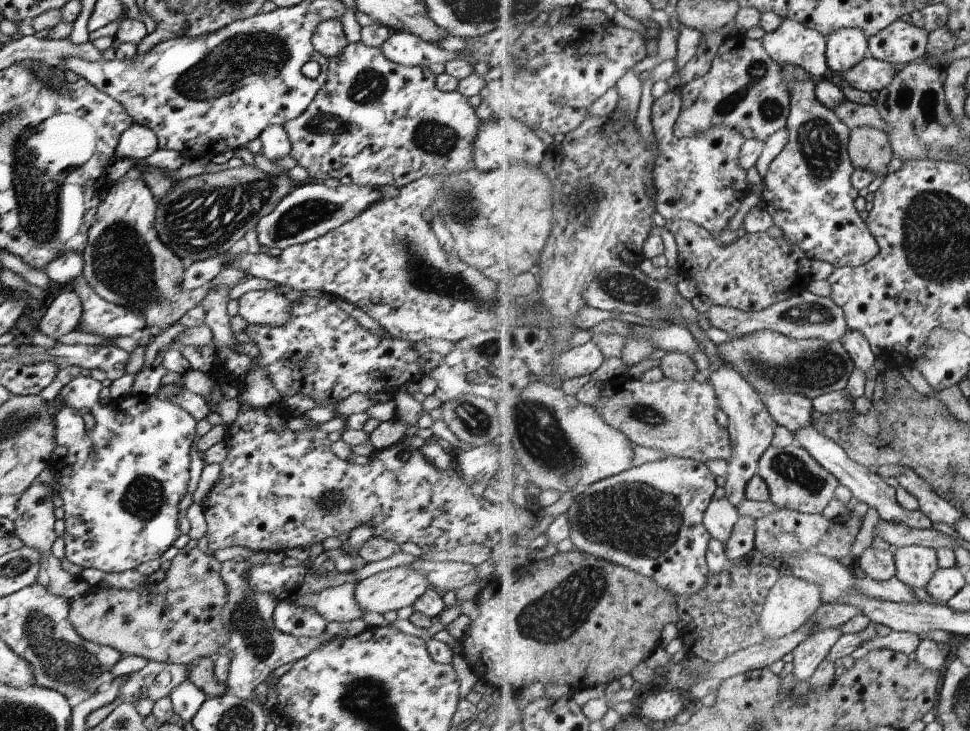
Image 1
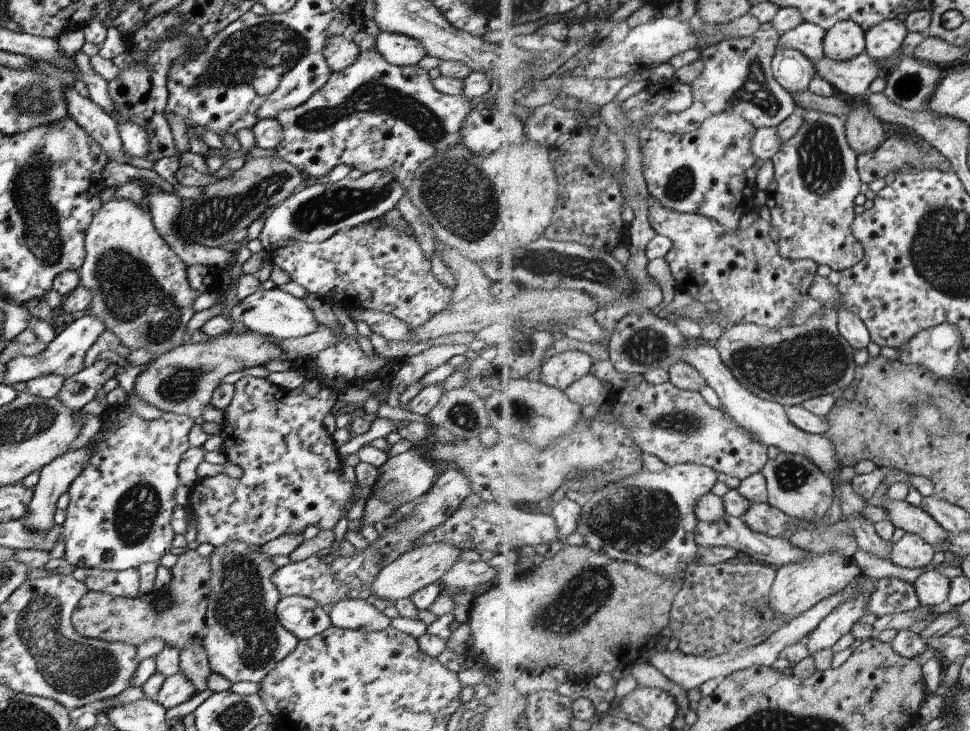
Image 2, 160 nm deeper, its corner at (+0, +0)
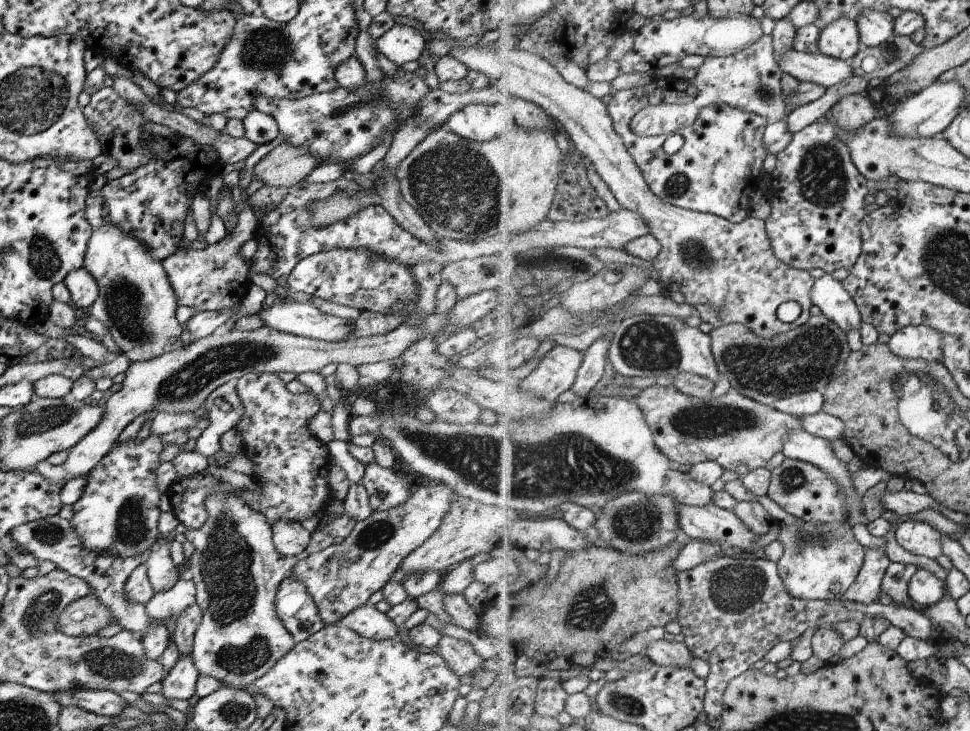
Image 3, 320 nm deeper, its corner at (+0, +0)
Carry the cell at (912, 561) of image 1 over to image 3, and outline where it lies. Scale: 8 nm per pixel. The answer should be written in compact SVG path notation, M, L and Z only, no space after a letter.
M905 519L898 525L896 537L913 555L937 560L943 554L941 532L927 522Z

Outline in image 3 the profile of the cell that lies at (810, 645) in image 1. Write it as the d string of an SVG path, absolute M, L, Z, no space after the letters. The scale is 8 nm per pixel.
M881 548L866 549L864 566L860 570L853 586L844 594L843 599L863 604L877 603L879 592L892 560L885 550Z

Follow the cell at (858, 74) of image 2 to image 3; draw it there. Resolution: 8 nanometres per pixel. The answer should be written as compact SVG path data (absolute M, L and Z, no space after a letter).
M791 49L786 55L783 55L778 63L785 73L798 78L800 82L812 82L817 83L826 87L832 87L833 85L839 84L846 78L849 78L854 74L854 70L851 64L851 60L838 59L832 56L827 56L821 52L819 53L808 53L801 52L797 49Z

